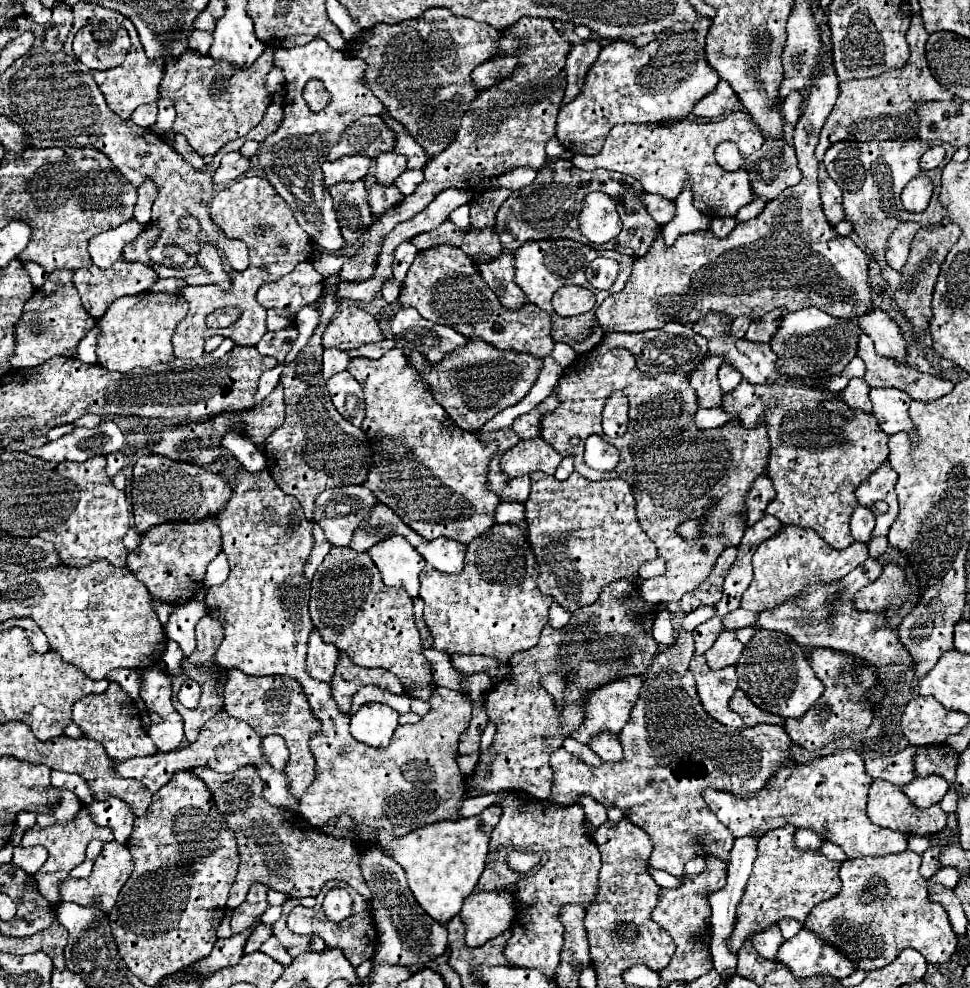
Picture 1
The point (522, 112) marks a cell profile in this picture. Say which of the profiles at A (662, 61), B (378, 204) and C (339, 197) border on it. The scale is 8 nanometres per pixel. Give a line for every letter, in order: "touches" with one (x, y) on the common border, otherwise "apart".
A: touches (556, 121)
B: touches (390, 208)
C: touches (365, 231)

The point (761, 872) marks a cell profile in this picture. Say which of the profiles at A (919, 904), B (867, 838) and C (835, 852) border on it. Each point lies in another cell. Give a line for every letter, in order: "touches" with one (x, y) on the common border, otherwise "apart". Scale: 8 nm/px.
A: touches (829, 897)
B: touches (779, 827)
C: touches (827, 857)

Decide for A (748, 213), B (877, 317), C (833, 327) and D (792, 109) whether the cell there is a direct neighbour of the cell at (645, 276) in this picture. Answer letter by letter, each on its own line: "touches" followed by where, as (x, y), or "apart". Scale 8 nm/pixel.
A: touches (755, 217)
B: touches (865, 313)
C: touches (822, 311)
D: touches (802, 110)

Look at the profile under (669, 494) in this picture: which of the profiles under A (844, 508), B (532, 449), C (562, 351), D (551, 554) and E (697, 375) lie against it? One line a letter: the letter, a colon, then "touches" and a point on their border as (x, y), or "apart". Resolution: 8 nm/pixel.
A: touches (766, 435)
B: touches (552, 447)
C: touches (572, 362)
D: touches (634, 499)
E: touches (693, 390)

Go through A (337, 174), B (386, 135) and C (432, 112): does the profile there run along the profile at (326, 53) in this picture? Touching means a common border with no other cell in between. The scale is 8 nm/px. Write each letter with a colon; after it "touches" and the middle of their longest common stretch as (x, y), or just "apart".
A: touches (323, 175)
B: touches (345, 129)
C: touches (364, 84)

